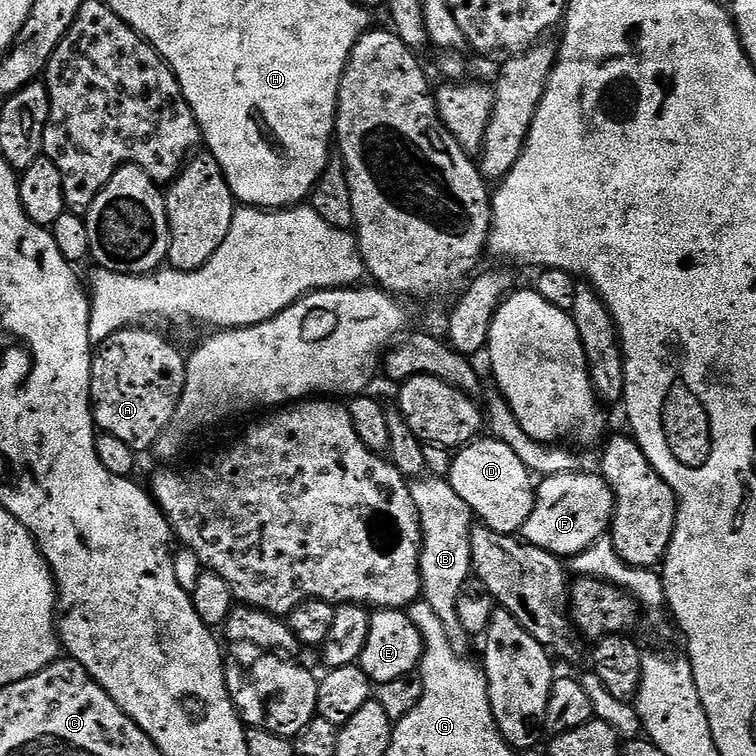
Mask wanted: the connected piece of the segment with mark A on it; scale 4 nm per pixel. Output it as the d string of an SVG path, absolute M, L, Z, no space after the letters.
M129 326L120 329L119 332L114 332L110 338L106 338L100 343L92 358L92 419L100 432L105 432L114 438L119 438L122 442L126 442L126 446L130 446L132 451L137 454L143 454L147 448L149 451L155 445L157 438L170 427L178 402L184 393L186 370L188 369L185 353L180 353L166 337L159 336L156 332L147 332L146 329L140 327L144 326Z

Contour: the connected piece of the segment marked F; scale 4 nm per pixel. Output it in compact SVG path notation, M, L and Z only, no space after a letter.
M579 470L543 477L536 486L534 510L520 531L521 539L561 558L571 558L600 540L611 527L616 498L597 471Z

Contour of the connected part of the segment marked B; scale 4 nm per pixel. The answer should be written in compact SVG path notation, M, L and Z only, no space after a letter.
M428 474L413 479L410 487L420 519L420 594L430 604L430 610L438 614L438 622L442 622L451 645L462 652L470 643L470 637L468 632L462 630L462 622L458 622L458 590L462 590L462 582L473 575L474 517L447 479Z

